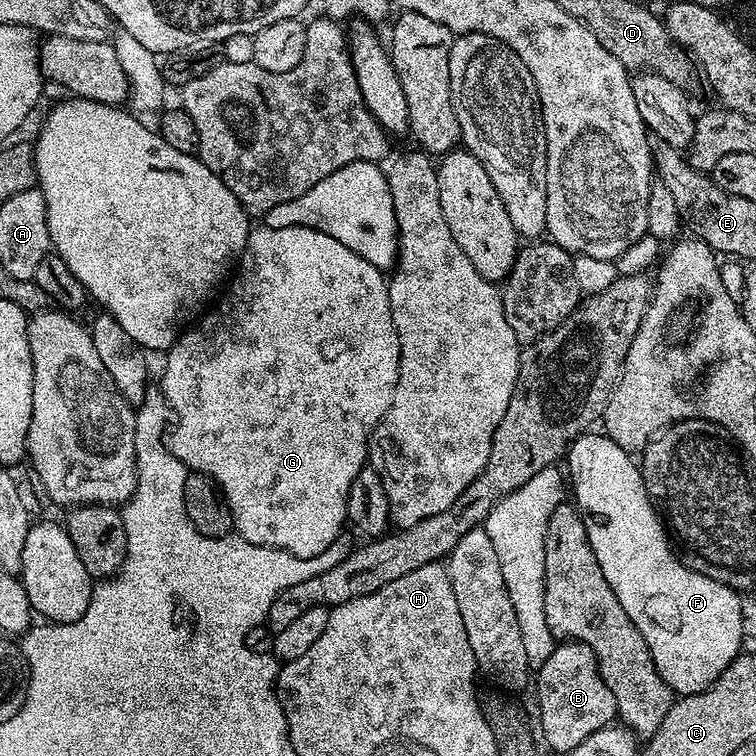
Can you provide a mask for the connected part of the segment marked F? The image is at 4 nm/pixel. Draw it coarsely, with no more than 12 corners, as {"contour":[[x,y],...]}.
{"contour":[[637,461],[566,472],[598,566],[680,696],[742,651],[741,593],[680,559]]}

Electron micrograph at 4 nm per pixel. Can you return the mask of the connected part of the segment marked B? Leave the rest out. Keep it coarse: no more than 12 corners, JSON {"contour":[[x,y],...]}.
{"contour":[[557,643],[534,680],[538,732],[566,754],[617,719],[596,655]]}

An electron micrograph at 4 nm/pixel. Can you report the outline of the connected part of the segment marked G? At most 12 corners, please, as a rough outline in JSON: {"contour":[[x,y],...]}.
{"contour":[[257,226],[158,387],[235,535],[345,531],[398,386],[381,269]]}

